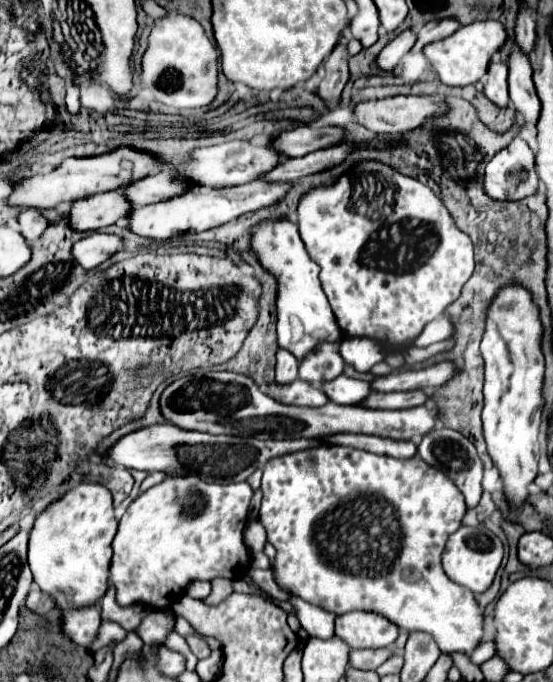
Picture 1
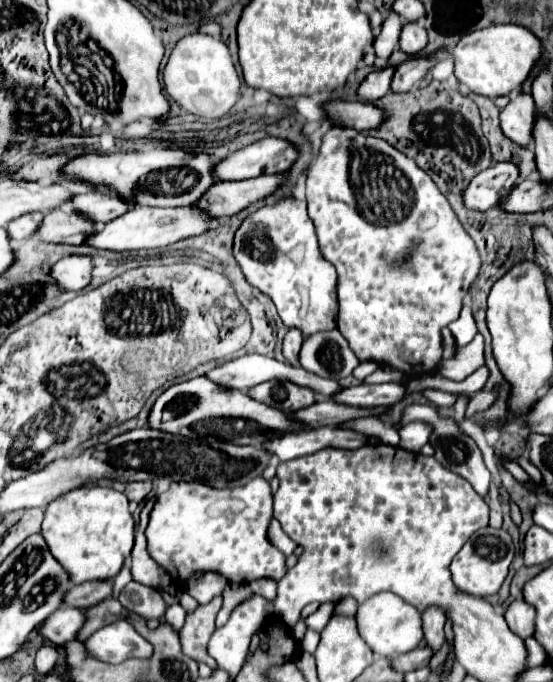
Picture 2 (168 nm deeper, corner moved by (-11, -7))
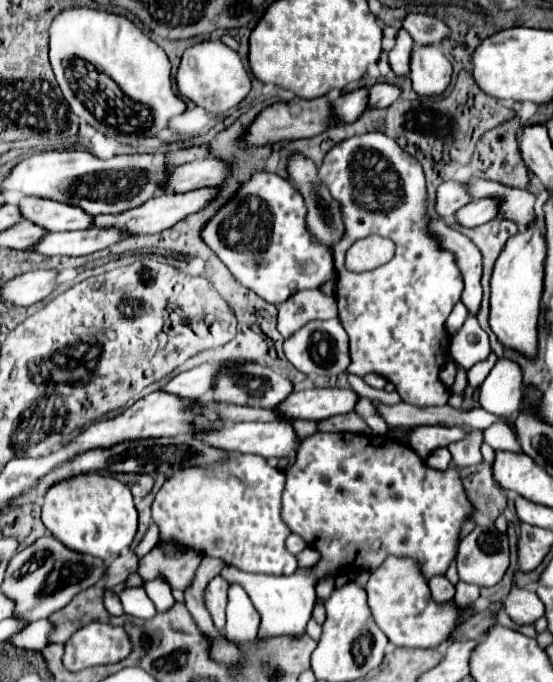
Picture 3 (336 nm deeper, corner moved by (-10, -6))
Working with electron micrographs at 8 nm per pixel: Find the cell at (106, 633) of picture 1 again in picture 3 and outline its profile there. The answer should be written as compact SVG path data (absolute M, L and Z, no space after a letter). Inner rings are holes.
M155 523L151 524L140 543L133 549L138 558L149 553L159 541L159 529Z

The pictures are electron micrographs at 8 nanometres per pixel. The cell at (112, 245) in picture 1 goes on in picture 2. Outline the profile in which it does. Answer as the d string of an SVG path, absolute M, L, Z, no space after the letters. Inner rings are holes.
M66 256L52 266L52 280L66 292L80 292L90 282L90 256Z

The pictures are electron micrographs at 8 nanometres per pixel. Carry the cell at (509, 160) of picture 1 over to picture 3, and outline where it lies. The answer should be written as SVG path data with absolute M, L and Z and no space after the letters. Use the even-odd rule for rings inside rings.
M445 181L437 189L437 213L449 223L455 213L471 203L471 195L467 191L467 183L463 181Z

